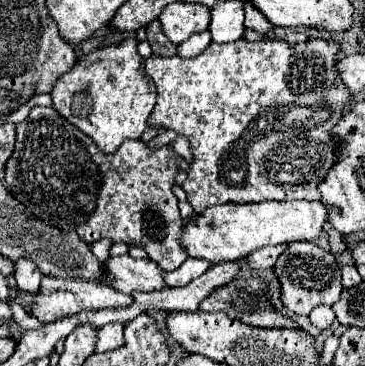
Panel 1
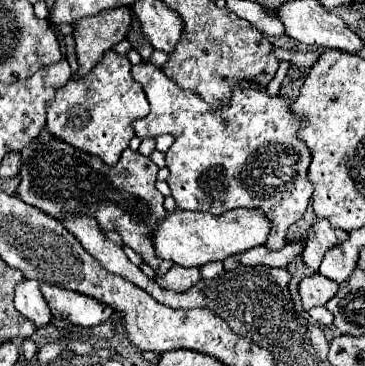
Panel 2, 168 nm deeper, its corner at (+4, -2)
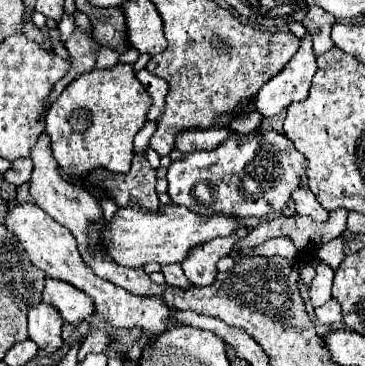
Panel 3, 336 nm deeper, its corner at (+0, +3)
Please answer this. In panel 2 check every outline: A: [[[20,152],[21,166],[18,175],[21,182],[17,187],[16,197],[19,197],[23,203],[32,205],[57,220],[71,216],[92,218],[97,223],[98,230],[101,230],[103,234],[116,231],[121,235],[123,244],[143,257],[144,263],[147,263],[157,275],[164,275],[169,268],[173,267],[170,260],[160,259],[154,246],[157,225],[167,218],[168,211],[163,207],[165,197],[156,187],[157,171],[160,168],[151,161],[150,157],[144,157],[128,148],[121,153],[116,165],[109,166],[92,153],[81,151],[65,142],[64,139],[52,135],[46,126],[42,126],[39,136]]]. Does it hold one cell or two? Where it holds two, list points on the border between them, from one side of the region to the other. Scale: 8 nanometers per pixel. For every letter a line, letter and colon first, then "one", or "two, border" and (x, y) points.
A: one

